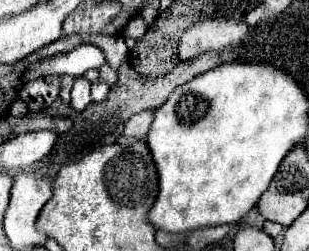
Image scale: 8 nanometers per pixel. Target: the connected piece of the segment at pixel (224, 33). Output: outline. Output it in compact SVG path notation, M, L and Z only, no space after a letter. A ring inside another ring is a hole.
M207 19L191 25L183 39L179 39L177 55L181 61L193 59L203 51L217 51L229 45L237 45L247 35L247 23L243 19Z

